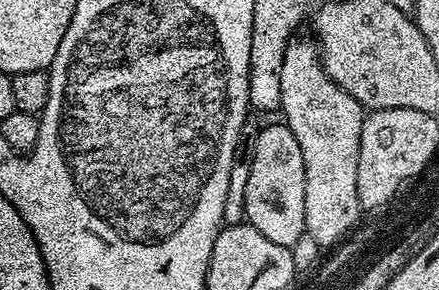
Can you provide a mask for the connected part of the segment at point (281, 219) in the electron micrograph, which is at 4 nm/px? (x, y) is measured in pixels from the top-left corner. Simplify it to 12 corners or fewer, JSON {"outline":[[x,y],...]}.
{"outline":[[286,122],[260,126],[246,222],[290,247],[305,234],[305,159]]}

